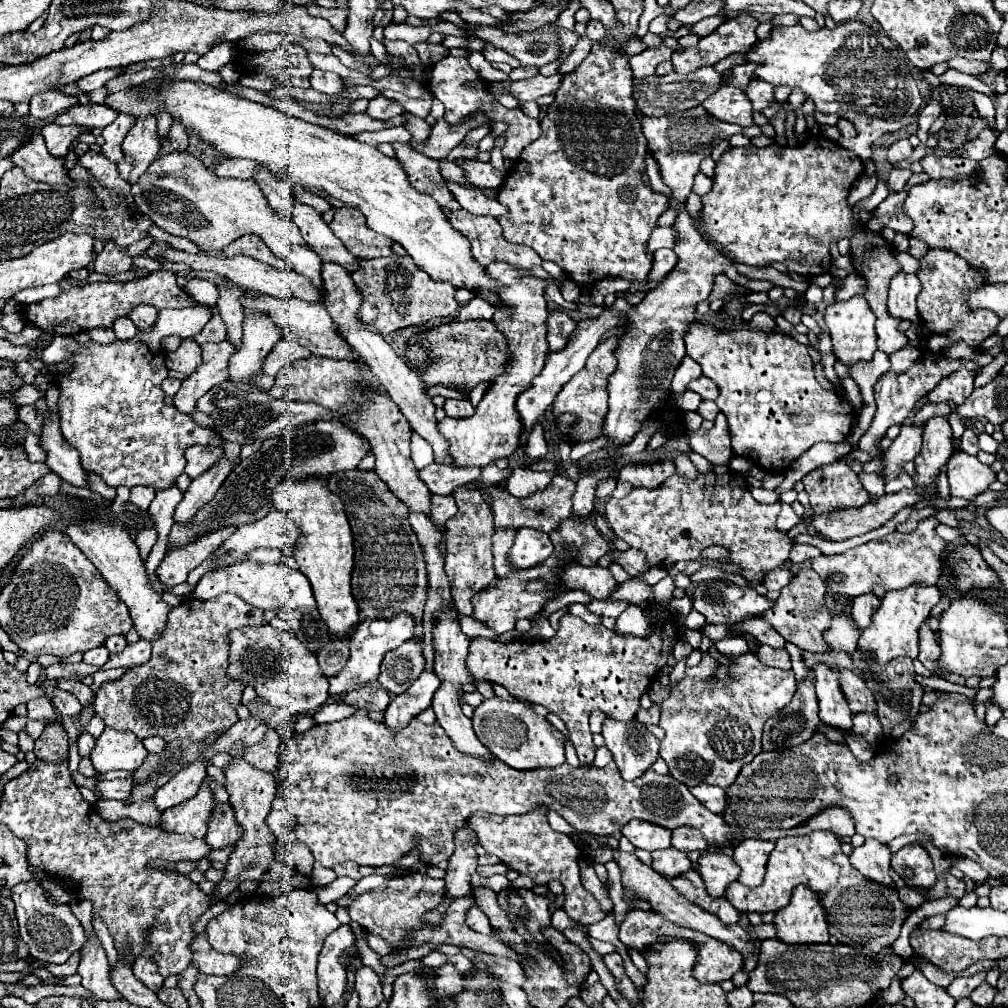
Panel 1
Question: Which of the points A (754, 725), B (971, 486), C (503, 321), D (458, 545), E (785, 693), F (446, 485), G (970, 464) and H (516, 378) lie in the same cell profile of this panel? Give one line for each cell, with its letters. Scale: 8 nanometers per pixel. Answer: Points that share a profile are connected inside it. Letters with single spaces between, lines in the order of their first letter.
A E
B G
C H
D
F

